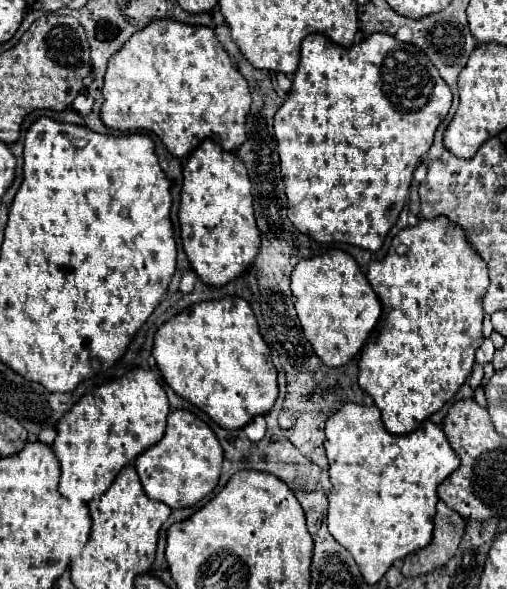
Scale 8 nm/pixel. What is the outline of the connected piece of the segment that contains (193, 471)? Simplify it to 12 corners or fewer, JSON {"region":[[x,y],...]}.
{"region":[[188,409],[134,467],[150,499],[190,507],[218,485],[222,447]]}

